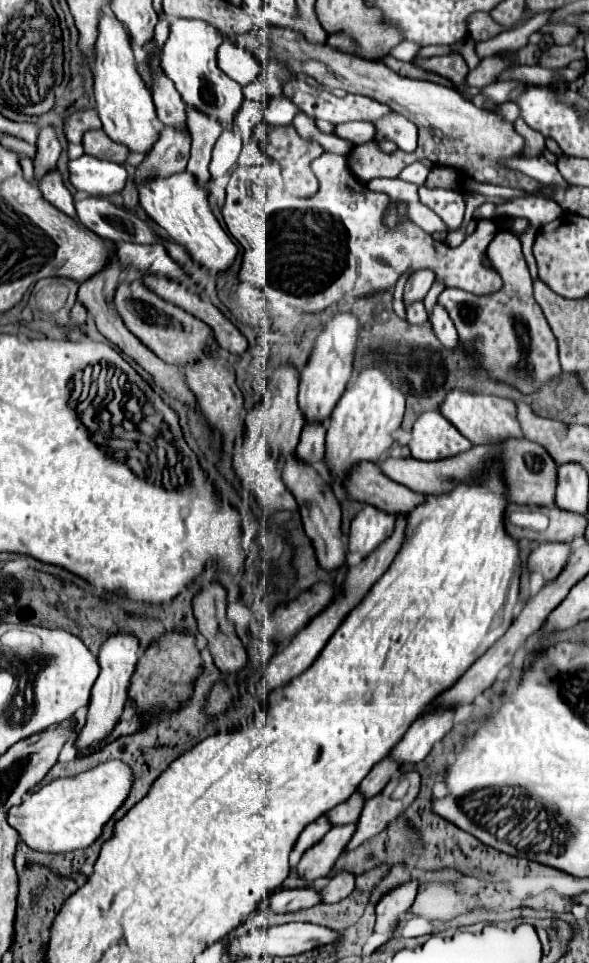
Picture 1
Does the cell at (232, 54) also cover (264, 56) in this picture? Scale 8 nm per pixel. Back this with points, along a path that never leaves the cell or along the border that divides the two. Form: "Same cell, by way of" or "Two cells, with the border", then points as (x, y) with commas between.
Two cells, with the border (230, 38), (234, 43), (240, 44), (242, 47), (245, 47), (248, 51), (251, 51), (260, 60), (261, 64)

